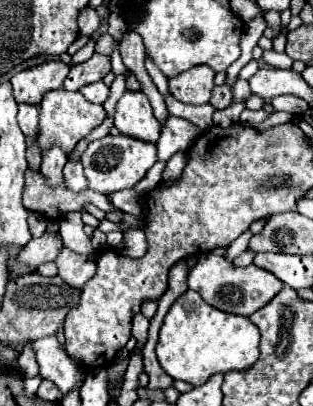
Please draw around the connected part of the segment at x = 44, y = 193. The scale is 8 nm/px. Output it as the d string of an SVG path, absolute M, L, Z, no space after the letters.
M27 169L25 171L25 189L23 189L23 205L29 211L43 215L45 219L61 221L67 213L79 211L83 205L93 203L105 213L111 213L115 207L109 199L95 191L81 191L73 193L65 183L49 185L39 171Z

